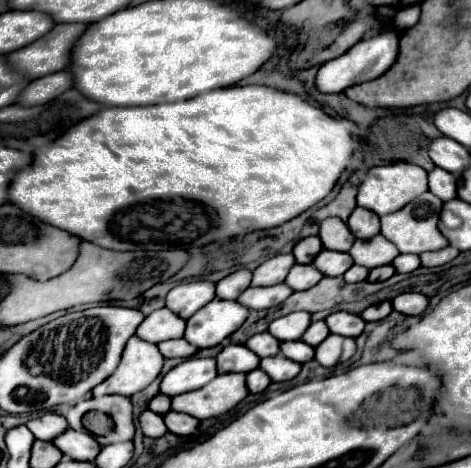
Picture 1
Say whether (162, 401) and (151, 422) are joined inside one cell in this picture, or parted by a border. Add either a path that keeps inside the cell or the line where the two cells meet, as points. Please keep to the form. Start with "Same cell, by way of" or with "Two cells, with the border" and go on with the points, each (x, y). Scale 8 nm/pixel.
Two cells, with the border (148, 409), (151, 409), (152, 411), (154, 411), (154, 413), (157, 413), (158, 415), (164, 416)

